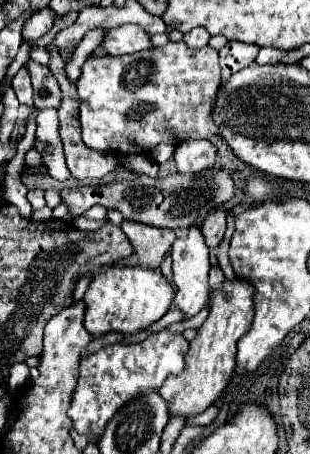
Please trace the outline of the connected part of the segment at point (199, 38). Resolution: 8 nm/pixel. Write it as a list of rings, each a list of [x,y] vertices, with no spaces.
[[[196,27],[196,29],[192,29],[190,33],[184,35],[184,43],[186,43],[188,47],[194,47],[194,49],[208,45],[208,39],[210,39],[210,35],[206,33],[204,27]]]

